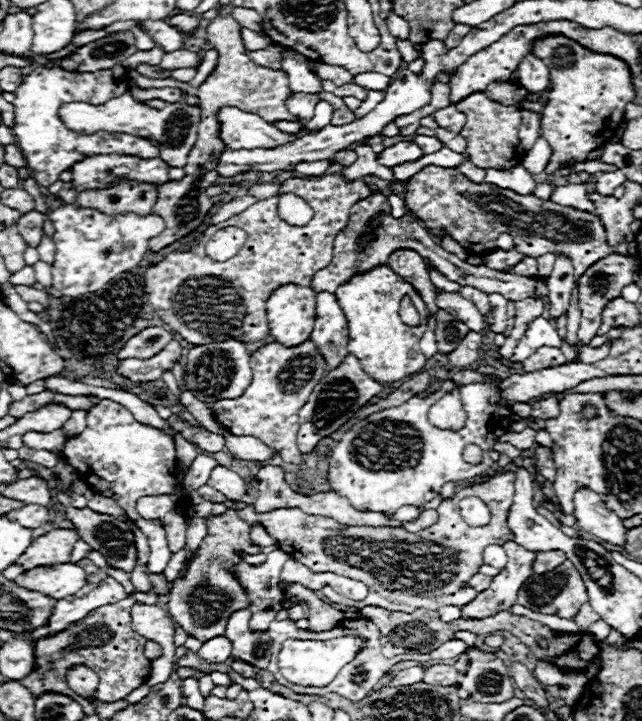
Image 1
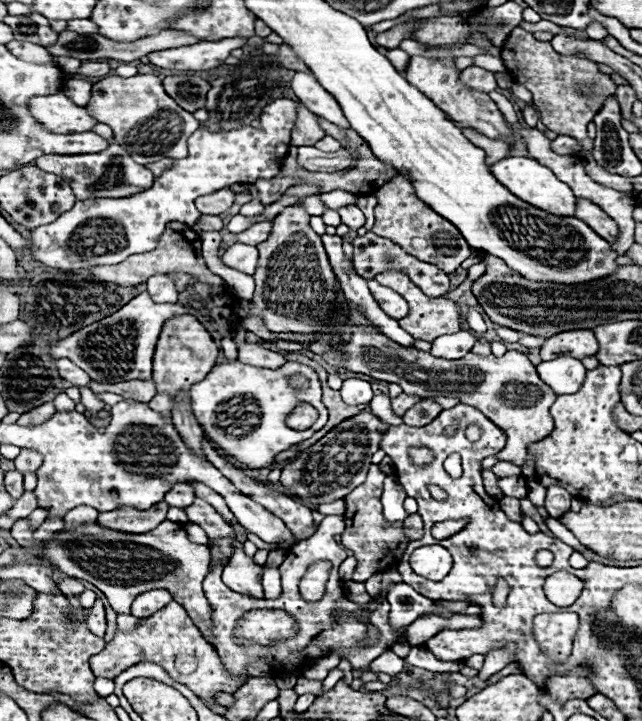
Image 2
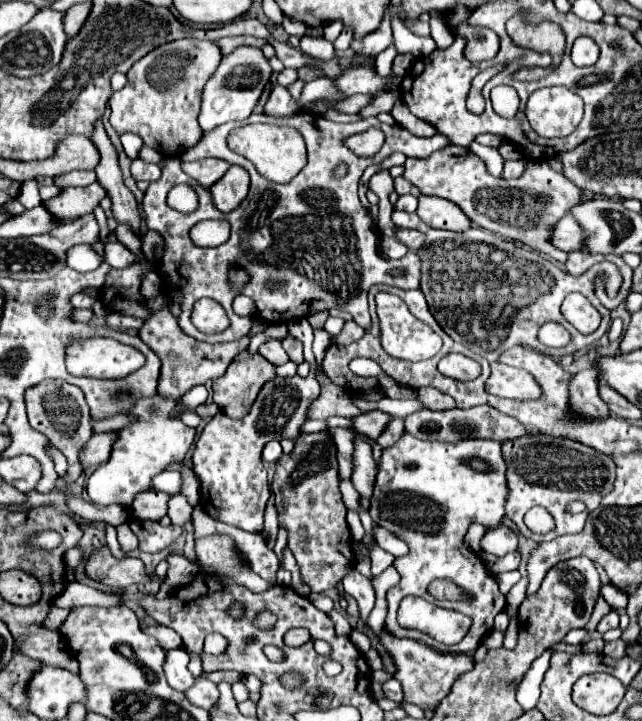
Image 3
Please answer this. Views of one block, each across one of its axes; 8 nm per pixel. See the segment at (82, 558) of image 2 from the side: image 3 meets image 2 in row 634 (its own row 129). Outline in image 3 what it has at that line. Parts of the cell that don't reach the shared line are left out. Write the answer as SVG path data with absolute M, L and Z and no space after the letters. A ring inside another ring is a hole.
M242 46L242 48L236 48L234 52L226 54L222 58L218 70L214 72L214 76L204 86L202 110L200 110L200 118L198 118L202 130L208 132L230 120L246 120L252 114L256 102L260 100L266 84L270 82L270 76L272 76L272 66L260 48Z

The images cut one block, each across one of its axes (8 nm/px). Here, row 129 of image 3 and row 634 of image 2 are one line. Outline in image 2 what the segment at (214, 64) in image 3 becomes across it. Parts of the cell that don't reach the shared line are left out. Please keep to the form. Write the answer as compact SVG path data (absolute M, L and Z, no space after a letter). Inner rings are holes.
M174 600L170 604L166 604L162 610L158 610L156 614L152 614L148 618L140 618L136 628L132 628L128 632L116 630L112 642L108 642L100 654L90 658L90 666L96 676L116 678L120 672L124 672L126 668L130 668L132 664L138 664L142 660L150 660L150 662L166 668L166 672L174 680L186 684L196 696L200 696L208 704L218 704L214 698L218 692L234 694L234 690L244 684L242 678L236 678L234 674L226 672L226 668L224 668L222 660L218 658L218 654L214 652L214 648L202 638L200 630L188 618L186 610Z

